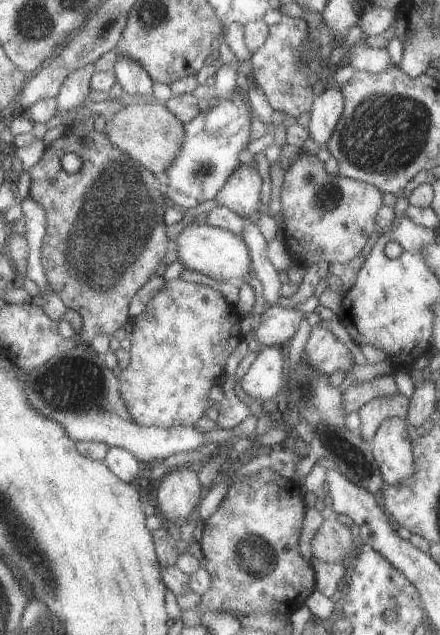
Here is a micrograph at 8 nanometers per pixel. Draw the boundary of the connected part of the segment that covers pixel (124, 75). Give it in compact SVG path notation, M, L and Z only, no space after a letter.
M121 59L121 61L115 63L115 73L117 73L119 85L123 89L123 95L153 97L155 81L139 63L129 61L129 59Z

